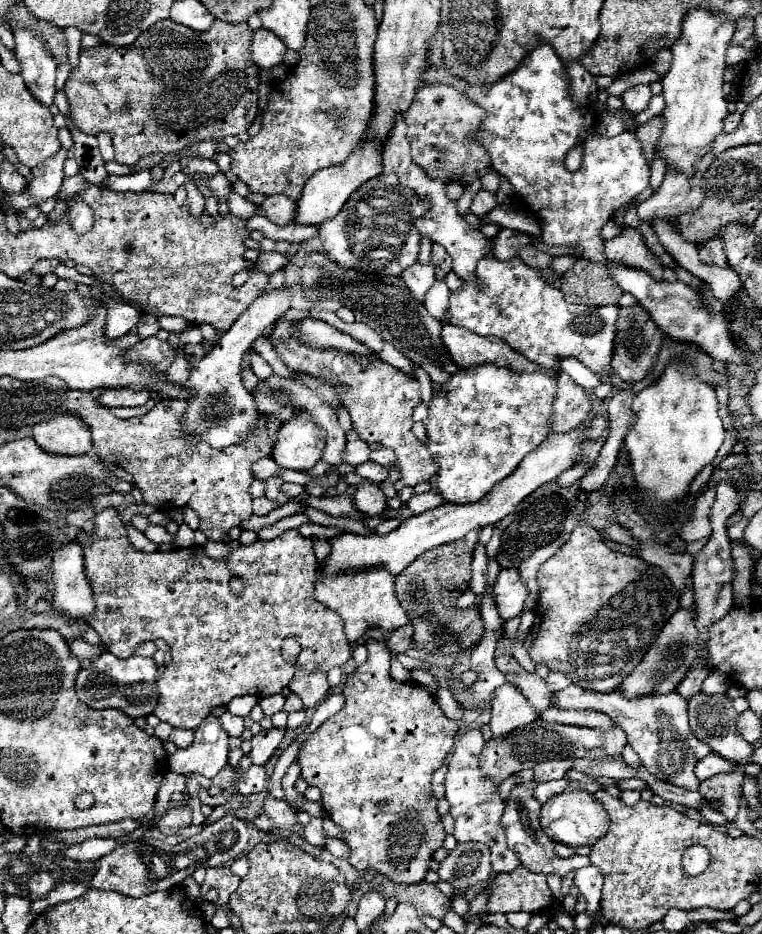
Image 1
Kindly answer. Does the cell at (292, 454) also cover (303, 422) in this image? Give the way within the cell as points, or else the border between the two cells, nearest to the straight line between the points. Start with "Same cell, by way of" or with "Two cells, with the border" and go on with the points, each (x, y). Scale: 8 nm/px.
Same cell, by way of (291, 453)

